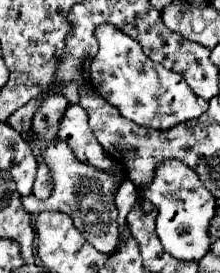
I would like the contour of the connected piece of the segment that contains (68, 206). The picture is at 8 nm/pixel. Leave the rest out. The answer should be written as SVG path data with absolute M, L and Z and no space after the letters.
M61 139L47 141L45 149L41 149L41 155L51 171L55 187L53 187L49 199L45 199L45 201L35 199L35 203L23 203L23 209L33 215L39 215L43 211L67 213L73 219L75 227L83 233L83 237L97 251L111 253L119 239L117 207L113 203L113 187L119 181L113 175L107 175L105 171L95 171L95 167L91 167L89 163L79 163L79 159L75 159L75 153L71 151L71 147L67 147L67 143Z

